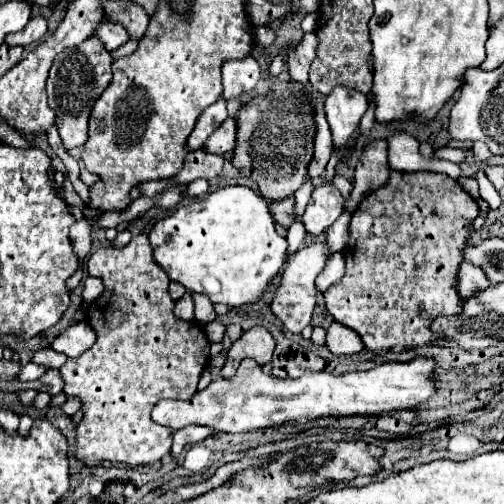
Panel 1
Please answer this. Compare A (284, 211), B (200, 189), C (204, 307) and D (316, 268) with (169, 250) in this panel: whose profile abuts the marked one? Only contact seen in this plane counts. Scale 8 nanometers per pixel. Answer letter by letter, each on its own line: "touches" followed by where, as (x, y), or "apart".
A: touches (270, 212)
B: touches (198, 197)
C: touches (205, 294)
D: touches (285, 261)

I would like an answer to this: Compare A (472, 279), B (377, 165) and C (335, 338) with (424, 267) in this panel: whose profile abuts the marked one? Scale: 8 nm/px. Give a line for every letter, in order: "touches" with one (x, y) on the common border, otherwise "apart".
A: touches (455, 280)
B: touches (373, 190)
C: touches (352, 329)

